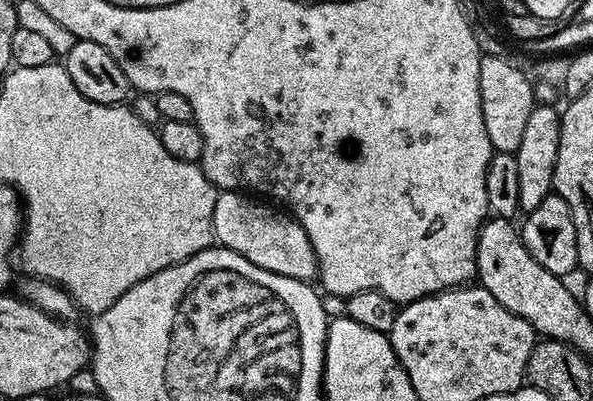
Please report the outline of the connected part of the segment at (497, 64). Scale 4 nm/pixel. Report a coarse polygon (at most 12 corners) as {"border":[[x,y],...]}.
{"border":[[481,57],[492,151],[515,155],[536,104],[510,57]]}

